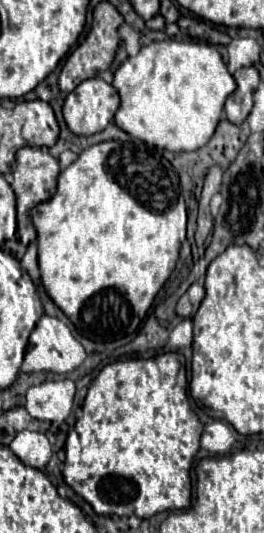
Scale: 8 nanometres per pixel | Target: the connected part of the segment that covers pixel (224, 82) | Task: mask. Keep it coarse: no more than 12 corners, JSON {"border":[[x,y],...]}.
{"border":[[151,42],[113,78],[151,152],[203,148],[237,88],[215,46]]}

